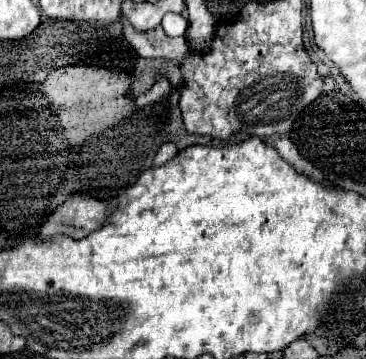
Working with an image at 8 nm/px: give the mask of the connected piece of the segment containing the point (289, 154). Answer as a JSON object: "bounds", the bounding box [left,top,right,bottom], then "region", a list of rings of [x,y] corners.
{"bounds":[267,138,325,180],"region":[[[273,138],[273,140],[267,142],[267,144],[275,146],[277,152],[279,152],[289,164],[295,166],[295,170],[299,170],[299,172],[303,172],[303,174],[307,174],[307,176],[311,176],[311,178],[315,178],[315,180],[325,180],[325,178],[323,178],[323,172],[319,172],[317,168],[313,168],[313,166],[299,154],[299,150],[295,148],[295,144],[293,144],[289,138]]]}

